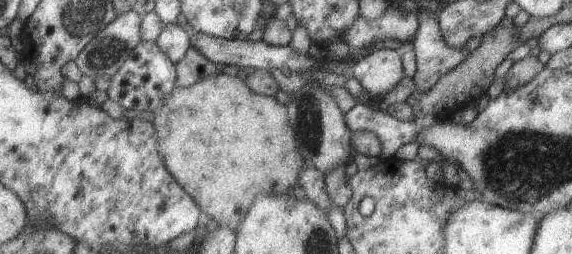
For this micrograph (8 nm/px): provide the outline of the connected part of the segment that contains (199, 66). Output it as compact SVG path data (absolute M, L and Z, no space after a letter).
M189 46L184 56L175 64L175 86L189 87L204 77L222 72L222 68L223 66L215 65Z

